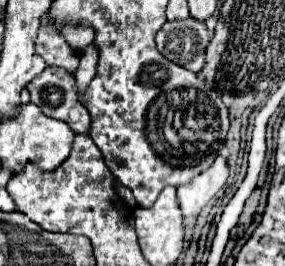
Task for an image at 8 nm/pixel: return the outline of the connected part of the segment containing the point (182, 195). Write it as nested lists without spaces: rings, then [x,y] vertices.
[[[219,155],[209,169],[205,169],[201,175],[197,175],[191,183],[185,183],[177,189],[177,199],[179,199],[181,211],[183,211],[187,239],[191,237],[197,215],[209,203],[209,199],[225,185],[227,177],[229,177],[229,165]]]

